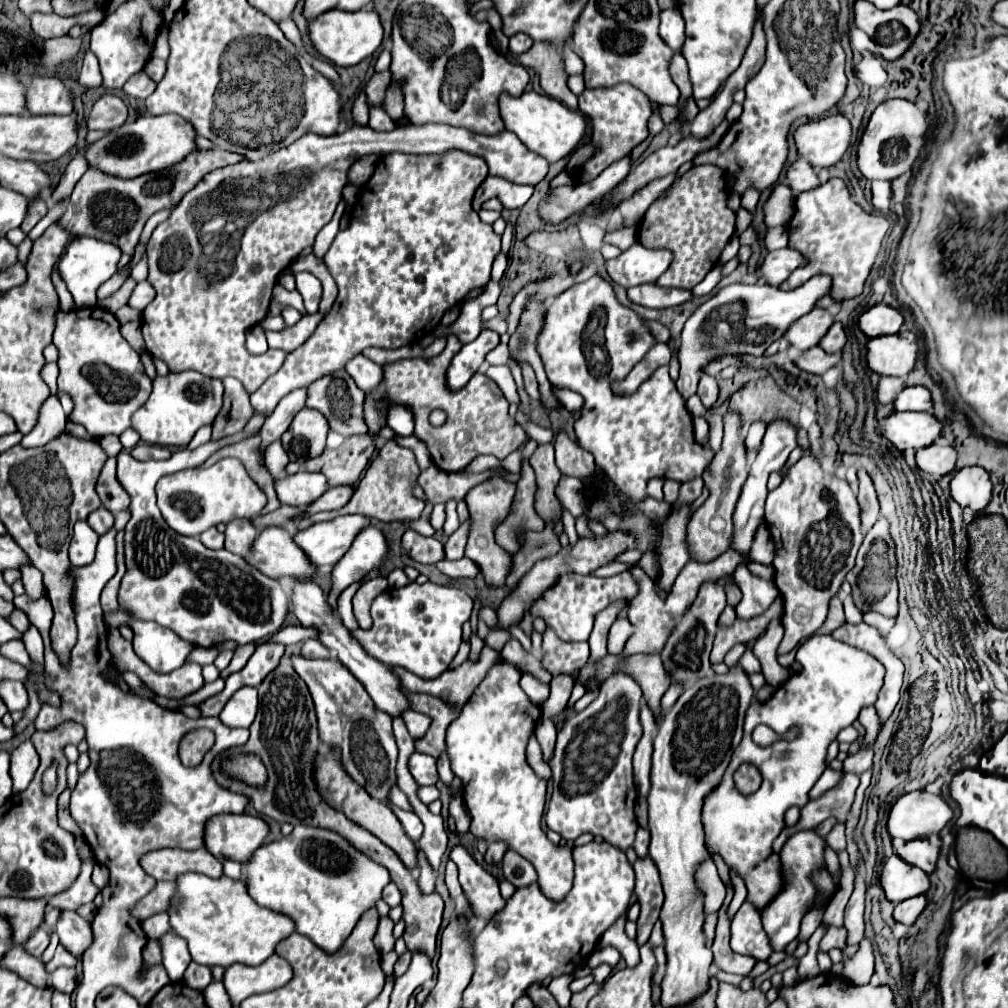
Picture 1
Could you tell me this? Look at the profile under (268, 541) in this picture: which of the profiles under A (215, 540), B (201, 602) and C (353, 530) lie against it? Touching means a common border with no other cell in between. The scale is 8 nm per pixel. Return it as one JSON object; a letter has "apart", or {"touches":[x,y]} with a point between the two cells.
{"A":"apart","B":{"touches":[261,571]},"C":{"touches":[303,551]}}

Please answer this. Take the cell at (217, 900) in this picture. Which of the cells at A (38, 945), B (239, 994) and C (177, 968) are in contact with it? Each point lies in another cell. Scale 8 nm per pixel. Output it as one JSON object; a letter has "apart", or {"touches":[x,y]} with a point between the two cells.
{"A":"apart","B":{"touches":[250,965]},"C":{"touches":[184,942]}}

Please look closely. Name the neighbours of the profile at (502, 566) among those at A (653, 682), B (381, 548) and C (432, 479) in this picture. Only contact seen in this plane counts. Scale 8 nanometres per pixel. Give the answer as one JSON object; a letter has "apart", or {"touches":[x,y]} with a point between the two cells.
{"A":"apart","B":"apart","C":{"touches":[476,485]}}

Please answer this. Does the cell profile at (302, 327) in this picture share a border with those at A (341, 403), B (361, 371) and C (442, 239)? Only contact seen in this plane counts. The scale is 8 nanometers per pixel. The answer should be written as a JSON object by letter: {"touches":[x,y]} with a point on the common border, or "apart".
{"A":"apart","B":"apart","C":{"touches":[308,337]}}

